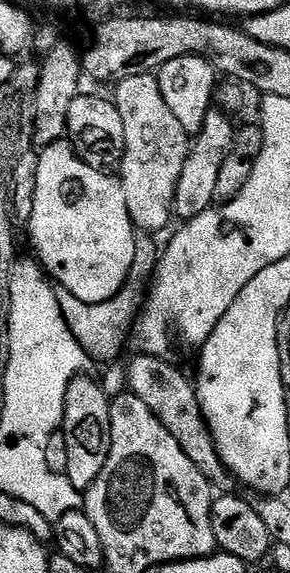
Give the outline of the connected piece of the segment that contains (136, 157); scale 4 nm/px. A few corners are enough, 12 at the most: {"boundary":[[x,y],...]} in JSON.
{"boundary":[[155,74],[119,82],[121,185],[143,232],[173,219],[189,135]]}

